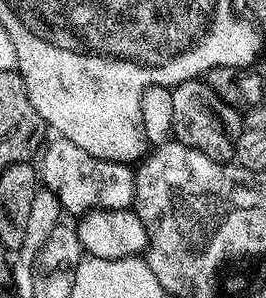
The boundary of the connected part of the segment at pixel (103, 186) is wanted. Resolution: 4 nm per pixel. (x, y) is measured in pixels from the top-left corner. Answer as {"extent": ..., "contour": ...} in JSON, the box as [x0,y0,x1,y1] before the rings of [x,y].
{"extent":[41,139,135,215],"contour":[[[55,139],[49,145],[41,153],[41,179],[47,189],[58,194],[62,208],[68,214],[71,212],[81,215],[94,207],[108,211],[126,209],[134,202],[135,169],[130,164],[97,159],[89,155],[89,151],[81,151],[81,147],[77,147],[72,141]]]}

